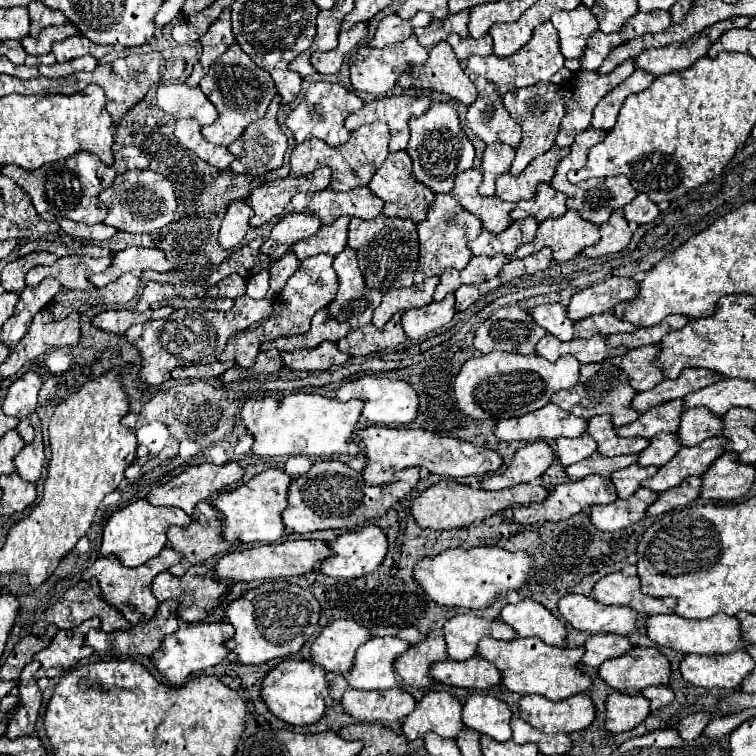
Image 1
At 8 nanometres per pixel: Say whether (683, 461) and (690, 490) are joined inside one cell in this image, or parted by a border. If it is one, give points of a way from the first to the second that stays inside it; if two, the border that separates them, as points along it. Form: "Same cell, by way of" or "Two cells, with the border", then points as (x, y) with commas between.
Two cells, with the border (659, 493), (667, 492), (673, 490), (674, 488), (677, 488), (678, 486), (681, 486), (682, 482), (685, 482), (688, 478), (694, 476), (702, 477)

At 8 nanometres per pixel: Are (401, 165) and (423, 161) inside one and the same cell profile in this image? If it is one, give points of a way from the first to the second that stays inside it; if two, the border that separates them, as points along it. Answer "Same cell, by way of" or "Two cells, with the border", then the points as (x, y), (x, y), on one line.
Two cells, with the border (406, 151), (412, 159), (413, 173), (418, 182), (422, 182), (422, 184), (435, 190), (437, 193)

